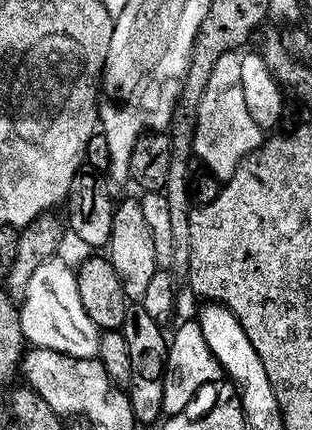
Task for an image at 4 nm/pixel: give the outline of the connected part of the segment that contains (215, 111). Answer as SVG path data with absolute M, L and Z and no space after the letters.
M242 49L225 52L211 68L196 109L196 130L193 154L218 181L227 181L245 155L256 152L265 138L264 131L251 119L242 89Z

